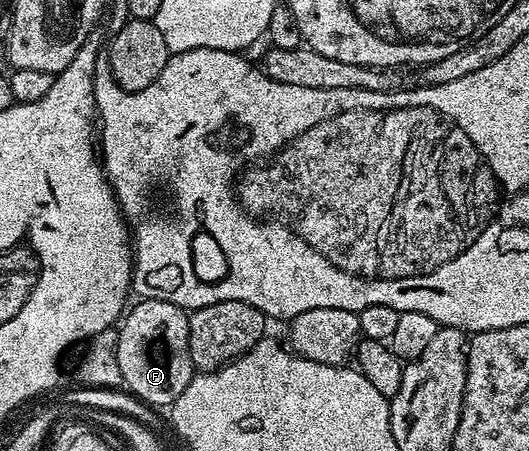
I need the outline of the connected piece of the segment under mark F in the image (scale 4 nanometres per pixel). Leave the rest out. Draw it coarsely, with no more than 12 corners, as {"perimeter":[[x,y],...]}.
{"perimeter":[[140,299],[116,331],[123,386],[171,408],[194,378],[189,312]]}

